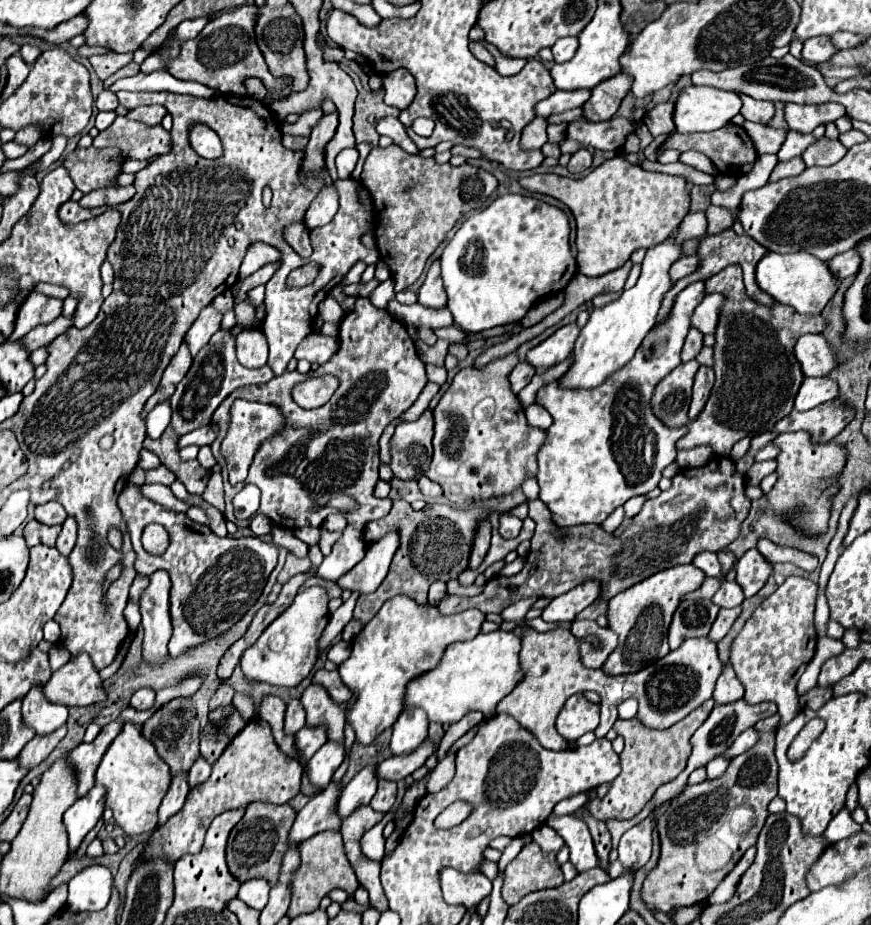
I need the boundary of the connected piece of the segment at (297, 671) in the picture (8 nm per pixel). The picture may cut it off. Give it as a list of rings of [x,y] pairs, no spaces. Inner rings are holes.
[[[322,587],[302,589],[292,605],[266,627],[266,631],[258,637],[258,641],[248,647],[240,659],[240,667],[248,679],[280,685],[280,687],[296,687],[314,667],[318,659],[318,639],[328,625],[328,595]]]

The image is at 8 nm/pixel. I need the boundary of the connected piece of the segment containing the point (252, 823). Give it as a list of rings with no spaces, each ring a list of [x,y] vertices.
[[[254,803],[254,807],[246,809],[246,815],[242,821],[232,829],[228,837],[228,847],[226,847],[226,861],[230,873],[238,881],[248,881],[252,877],[262,877],[270,885],[276,883],[280,863],[286,851],[286,841],[288,841],[288,831],[294,823],[294,809],[290,805],[268,805],[268,803]]]

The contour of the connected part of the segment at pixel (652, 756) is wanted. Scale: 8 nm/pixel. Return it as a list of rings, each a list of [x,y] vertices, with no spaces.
[[[708,699],[696,711],[692,711],[688,717],[684,717],[680,723],[674,723],[668,729],[650,729],[638,717],[628,719],[628,721],[618,719],[614,723],[614,729],[624,739],[624,751],[620,753],[622,771],[612,781],[610,791],[602,799],[594,797],[586,807],[580,807],[578,811],[574,811],[572,817],[580,819],[584,809],[588,809],[592,813],[592,817],[598,819],[598,821],[632,819],[634,815],[638,815],[642,811],[642,807],[652,799],[654,791],[660,785],[676,779],[676,775],[680,775],[680,771],[684,771],[690,749],[692,749],[690,747],[690,737],[708,719],[712,707],[714,707],[714,699]]]

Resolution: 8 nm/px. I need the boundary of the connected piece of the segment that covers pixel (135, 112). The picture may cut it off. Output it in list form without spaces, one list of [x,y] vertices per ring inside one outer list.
[[[148,105],[148,107],[136,107],[128,113],[130,119],[136,119],[136,121],[142,121],[144,125],[152,127],[152,125],[160,125],[162,119],[166,115],[166,109],[160,107],[160,105]]]

